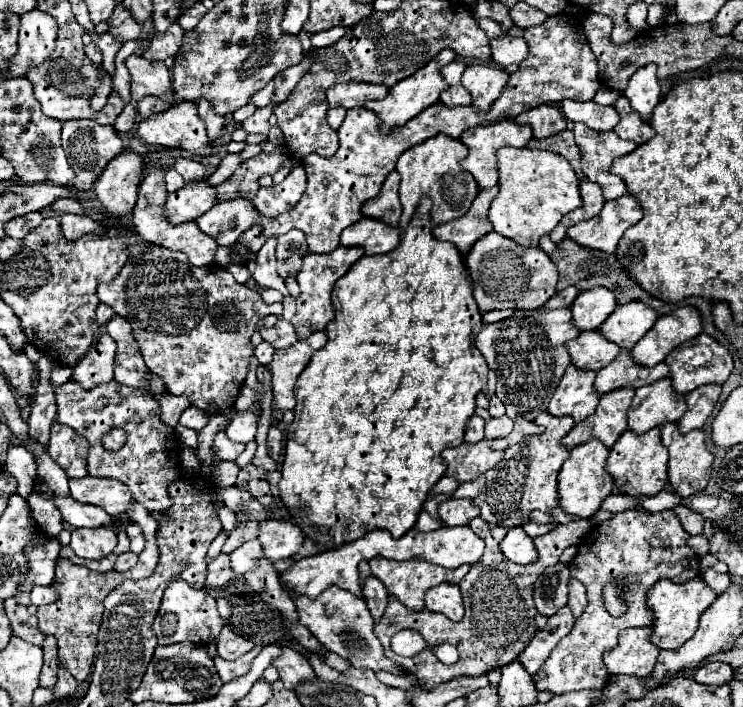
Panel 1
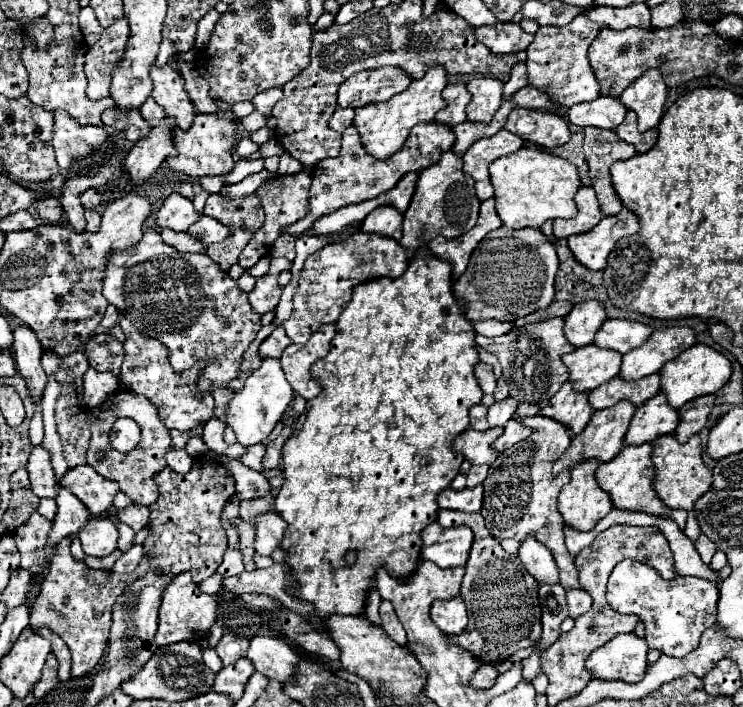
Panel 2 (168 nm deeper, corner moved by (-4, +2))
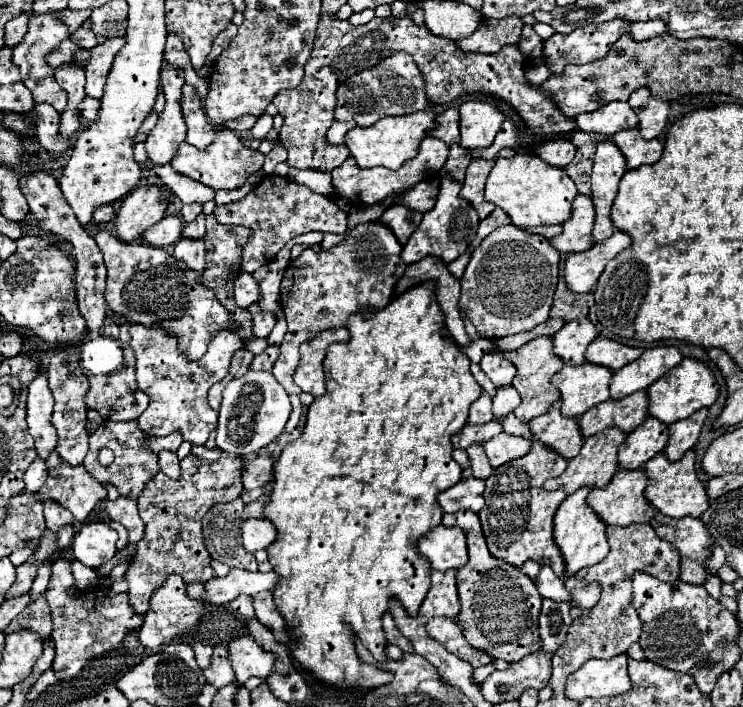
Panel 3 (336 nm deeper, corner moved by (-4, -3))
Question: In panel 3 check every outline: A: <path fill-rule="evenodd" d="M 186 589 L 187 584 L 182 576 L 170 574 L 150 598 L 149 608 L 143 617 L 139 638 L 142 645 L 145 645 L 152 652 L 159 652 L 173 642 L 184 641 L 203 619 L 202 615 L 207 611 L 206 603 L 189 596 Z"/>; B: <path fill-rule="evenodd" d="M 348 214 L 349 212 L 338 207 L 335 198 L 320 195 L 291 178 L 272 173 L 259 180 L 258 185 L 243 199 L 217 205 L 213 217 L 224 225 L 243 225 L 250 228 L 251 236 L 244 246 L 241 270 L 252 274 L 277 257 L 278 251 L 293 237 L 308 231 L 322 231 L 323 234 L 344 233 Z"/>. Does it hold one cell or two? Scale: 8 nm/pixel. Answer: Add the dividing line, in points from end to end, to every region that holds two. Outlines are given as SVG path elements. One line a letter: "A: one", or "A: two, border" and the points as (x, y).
A: one
B: one

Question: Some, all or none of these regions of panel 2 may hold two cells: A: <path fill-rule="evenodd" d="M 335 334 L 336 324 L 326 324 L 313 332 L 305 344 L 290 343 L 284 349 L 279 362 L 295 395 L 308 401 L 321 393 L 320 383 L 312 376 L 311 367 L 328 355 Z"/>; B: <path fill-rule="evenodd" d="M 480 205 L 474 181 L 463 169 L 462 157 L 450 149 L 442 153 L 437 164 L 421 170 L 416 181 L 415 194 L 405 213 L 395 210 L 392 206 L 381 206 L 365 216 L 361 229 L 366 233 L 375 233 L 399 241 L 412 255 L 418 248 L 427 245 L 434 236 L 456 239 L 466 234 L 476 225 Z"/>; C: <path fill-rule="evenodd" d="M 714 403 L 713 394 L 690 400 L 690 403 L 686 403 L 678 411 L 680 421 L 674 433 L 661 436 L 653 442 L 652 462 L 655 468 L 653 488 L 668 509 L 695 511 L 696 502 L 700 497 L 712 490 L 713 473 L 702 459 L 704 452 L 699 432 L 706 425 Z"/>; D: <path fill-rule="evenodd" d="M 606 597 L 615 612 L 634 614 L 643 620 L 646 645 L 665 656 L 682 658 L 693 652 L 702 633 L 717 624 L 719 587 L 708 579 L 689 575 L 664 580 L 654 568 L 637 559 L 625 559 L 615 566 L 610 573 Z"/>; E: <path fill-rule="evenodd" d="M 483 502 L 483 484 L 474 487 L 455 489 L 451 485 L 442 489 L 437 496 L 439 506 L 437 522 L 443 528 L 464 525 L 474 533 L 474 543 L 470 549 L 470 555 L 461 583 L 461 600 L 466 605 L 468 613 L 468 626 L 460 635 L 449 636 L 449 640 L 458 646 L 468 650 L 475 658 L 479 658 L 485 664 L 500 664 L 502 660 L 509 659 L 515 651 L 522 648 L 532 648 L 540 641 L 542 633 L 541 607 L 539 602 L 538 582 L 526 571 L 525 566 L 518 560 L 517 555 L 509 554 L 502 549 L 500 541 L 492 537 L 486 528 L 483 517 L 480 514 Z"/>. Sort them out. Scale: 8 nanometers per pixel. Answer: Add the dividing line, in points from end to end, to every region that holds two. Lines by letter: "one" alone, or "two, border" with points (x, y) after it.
A: one
B: two, border (404, 213), (402, 227), (400, 240)
C: two, border (673, 433), (675, 438), (682, 443), (693, 434), (698, 435)
D: one
E: two, border (439, 509), (461, 510), (468, 513), (477, 511), (479, 513)

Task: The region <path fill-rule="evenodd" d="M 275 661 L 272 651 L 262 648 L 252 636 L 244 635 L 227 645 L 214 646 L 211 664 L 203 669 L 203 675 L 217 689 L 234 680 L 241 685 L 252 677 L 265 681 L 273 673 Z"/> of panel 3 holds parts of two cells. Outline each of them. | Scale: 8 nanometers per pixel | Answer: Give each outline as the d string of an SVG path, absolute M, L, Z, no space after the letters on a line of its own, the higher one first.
M244 635L229 641L231 663L235 672L235 680L243 684L252 677L265 681L270 673L273 673L276 655L272 651L265 650L253 639Z
M227 645L214 646L211 664L207 669L203 669L203 675L207 683L214 685L217 689L221 689L235 680L235 672Z

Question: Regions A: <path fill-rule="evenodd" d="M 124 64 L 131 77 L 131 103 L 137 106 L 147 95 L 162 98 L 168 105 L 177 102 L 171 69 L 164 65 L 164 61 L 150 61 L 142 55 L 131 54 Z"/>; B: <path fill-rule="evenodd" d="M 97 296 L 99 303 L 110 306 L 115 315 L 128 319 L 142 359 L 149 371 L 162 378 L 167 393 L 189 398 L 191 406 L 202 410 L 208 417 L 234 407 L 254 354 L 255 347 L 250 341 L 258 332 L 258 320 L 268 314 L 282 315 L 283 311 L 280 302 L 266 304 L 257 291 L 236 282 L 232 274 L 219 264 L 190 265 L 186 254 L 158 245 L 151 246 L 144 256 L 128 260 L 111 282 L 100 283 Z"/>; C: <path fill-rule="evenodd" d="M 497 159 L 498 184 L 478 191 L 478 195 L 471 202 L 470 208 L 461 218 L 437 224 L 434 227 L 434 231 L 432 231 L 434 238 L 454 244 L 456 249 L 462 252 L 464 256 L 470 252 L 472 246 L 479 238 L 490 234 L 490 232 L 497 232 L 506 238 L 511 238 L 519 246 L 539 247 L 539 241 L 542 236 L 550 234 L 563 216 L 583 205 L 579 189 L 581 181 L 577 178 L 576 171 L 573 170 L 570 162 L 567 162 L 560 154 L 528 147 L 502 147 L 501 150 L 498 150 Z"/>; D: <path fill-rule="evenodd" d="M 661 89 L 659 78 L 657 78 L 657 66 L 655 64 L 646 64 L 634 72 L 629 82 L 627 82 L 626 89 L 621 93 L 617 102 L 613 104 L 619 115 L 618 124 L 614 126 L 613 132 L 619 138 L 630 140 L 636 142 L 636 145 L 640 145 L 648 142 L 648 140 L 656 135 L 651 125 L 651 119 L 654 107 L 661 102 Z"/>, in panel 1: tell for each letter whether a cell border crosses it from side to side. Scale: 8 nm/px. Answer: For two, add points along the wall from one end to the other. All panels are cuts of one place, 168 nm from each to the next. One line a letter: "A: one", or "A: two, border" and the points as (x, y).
A: one
B: one
C: two, border (497, 184), (497, 194), (493, 198), (487, 213), (493, 231)
D: two, border (622, 93), (629, 101), (630, 107), (644, 121), (650, 123)

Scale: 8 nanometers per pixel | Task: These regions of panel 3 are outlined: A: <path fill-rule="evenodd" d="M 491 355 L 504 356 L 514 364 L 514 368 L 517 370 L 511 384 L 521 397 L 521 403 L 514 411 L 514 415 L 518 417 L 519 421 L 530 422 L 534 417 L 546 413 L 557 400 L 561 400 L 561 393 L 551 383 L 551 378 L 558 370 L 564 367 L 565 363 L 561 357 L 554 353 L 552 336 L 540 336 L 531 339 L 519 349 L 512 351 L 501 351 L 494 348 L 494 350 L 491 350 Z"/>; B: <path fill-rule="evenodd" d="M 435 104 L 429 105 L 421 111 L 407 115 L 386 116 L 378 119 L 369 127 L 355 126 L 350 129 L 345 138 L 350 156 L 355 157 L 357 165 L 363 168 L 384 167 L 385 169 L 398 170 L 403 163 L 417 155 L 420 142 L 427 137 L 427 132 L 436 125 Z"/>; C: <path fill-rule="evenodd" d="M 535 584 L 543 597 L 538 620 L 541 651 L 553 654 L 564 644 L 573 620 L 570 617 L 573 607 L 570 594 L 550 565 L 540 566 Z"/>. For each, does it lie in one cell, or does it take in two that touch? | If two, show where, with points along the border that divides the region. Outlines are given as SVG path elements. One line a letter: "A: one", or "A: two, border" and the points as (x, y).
A: one
B: one
C: two, border (543, 598), (557, 600), (570, 602)

